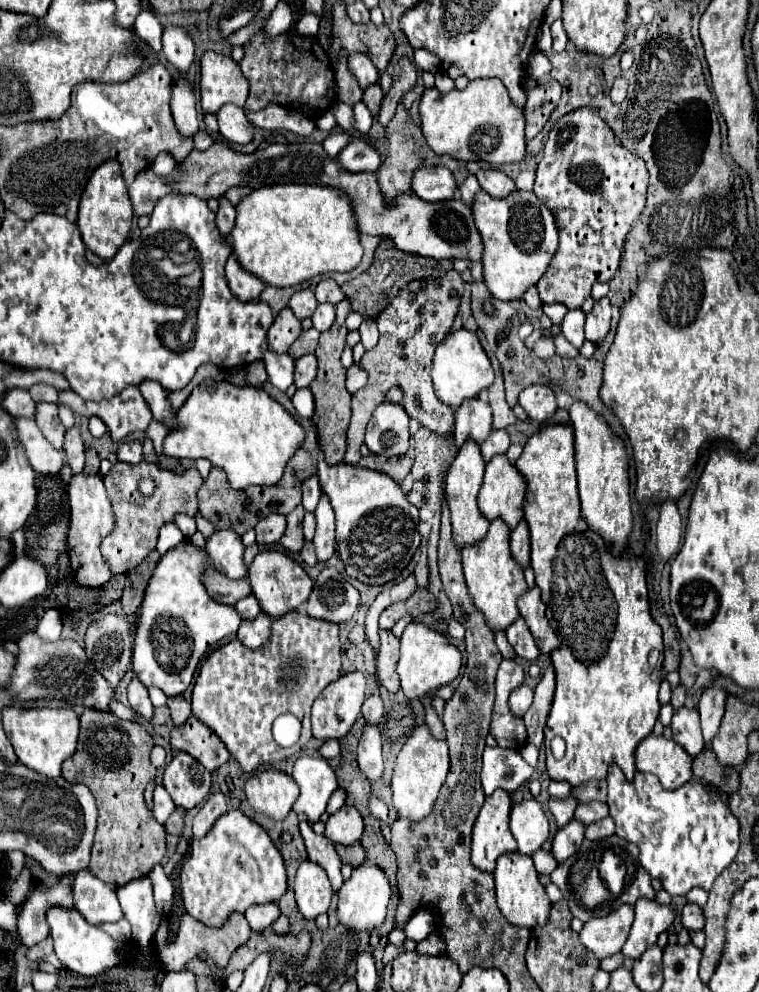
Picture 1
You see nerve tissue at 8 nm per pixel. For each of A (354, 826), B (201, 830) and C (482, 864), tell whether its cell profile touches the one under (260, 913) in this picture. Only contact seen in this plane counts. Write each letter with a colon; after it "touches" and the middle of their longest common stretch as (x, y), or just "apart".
A: apart
B: apart
C: apart

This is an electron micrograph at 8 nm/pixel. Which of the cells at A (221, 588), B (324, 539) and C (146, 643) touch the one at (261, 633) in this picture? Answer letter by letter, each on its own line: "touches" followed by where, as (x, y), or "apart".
A: apart
B: apart
C: touches (238, 628)

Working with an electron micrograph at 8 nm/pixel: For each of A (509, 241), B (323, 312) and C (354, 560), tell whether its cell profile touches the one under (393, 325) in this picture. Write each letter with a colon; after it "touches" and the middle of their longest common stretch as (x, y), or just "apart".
A: apart
B: apart
C: touches (351, 464)

